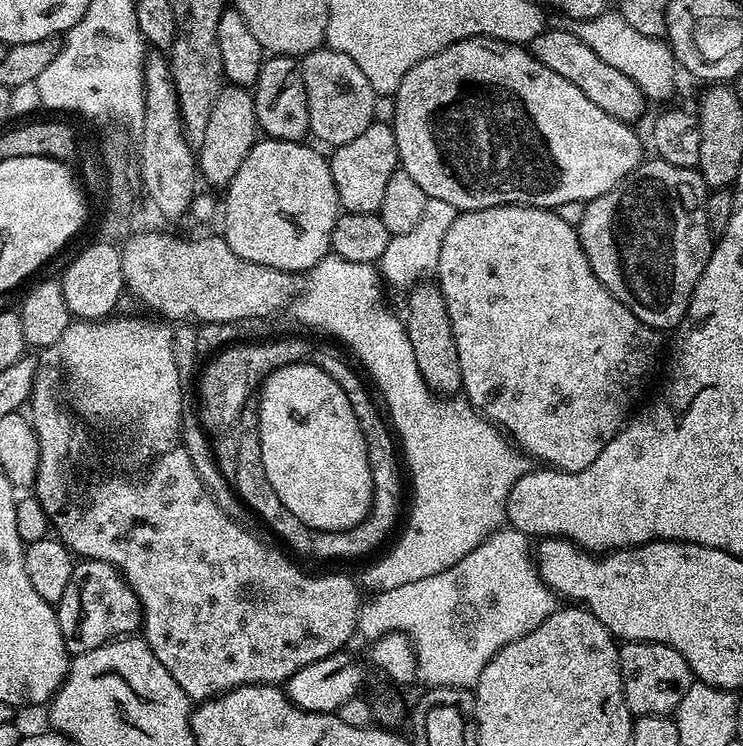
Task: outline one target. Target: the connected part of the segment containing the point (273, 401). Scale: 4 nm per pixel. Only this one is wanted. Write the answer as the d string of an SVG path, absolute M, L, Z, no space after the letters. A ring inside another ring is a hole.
M303 362L299 364L280 364L278 369L265 376L262 387L259 389L258 398L259 409L259 430L262 466L266 470L266 478L270 478L270 486L274 486L274 494L282 498L282 506L290 510L302 521L307 528L311 528L313 533L320 531L345 531L346 529L358 526L371 510L372 500L372 474L370 465L367 462L366 442L363 440L362 430L359 428L359 420L354 416L350 402L347 401L346 394L341 386L324 373L318 365L313 362Z

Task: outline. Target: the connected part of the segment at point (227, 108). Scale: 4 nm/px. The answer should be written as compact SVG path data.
M228 84L214 98L214 110L210 110L210 122L206 122L206 134L198 141L198 172L208 184L219 190L227 189L228 183L238 174L238 166L246 162L246 154L258 139L254 98L247 87Z

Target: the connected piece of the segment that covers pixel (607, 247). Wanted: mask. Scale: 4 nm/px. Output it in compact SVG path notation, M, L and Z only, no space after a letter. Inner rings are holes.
M648 158L641 162L625 180L618 182L618 186L614 186L606 194L586 203L585 213L578 227L580 245L598 278L598 282L602 282L602 286L606 286L606 290L610 290L610 294L614 294L614 298L618 298L618 302L622 302L622 306L629 308L642 323L648 324L654 329L665 330L664 328L669 328L672 330L682 323L686 310L690 306L690 298L694 294L694 286L698 286L698 278L702 278L702 270L706 270L706 262L714 247L714 237L706 222L706 198L709 191L708 185L705 184L696 168L670 166L670 162L665 160Z

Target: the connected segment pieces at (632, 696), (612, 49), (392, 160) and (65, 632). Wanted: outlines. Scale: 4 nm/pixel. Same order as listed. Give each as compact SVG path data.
M649 640L624 642L619 645L619 649L624 697L633 717L667 716L675 713L678 702L682 702L682 694L686 694L690 683L688 663L682 654L670 646Z
M616 10L603 12L601 16L589 20L581 20L575 25L574 31L579 40L586 42L586 46L590 46L590 50L594 50L598 58L602 58L602 62L622 70L626 78L635 82L649 101L664 100L671 94L678 65L671 48L663 39L634 30L634 26L623 20Z
M373 122L366 126L366 130L358 134L358 138L353 138L341 148L335 149L328 160L330 174L334 178L334 186L343 211L379 213L386 182L390 182L390 174L398 170L400 155L394 130L391 123L380 123Z
M81 559L73 563L70 582L54 607L62 642L72 656L133 635L142 624L140 599L118 569L101 560Z

